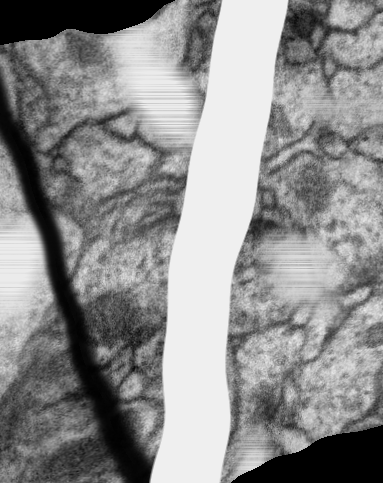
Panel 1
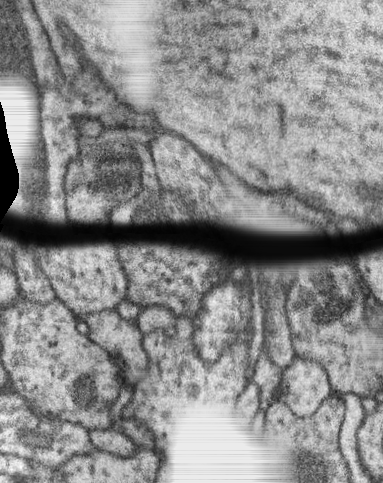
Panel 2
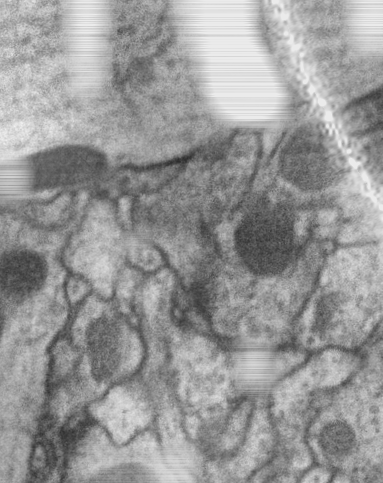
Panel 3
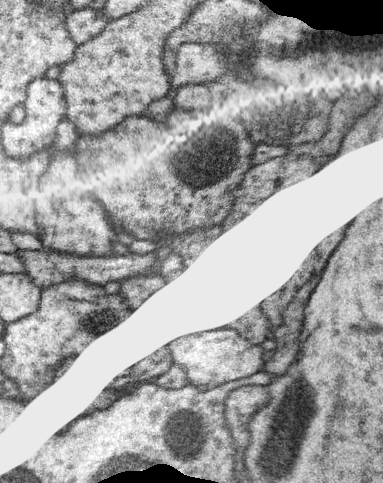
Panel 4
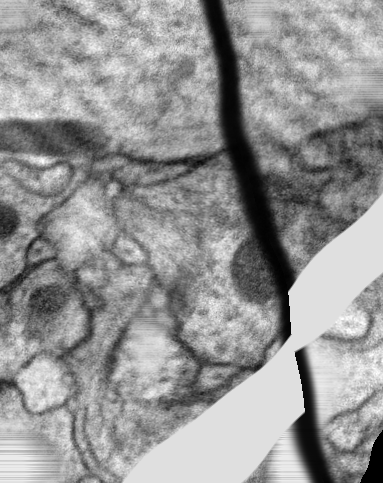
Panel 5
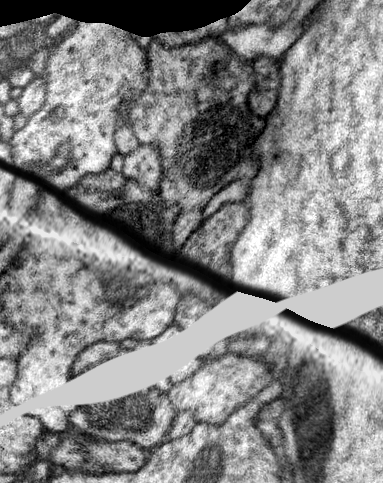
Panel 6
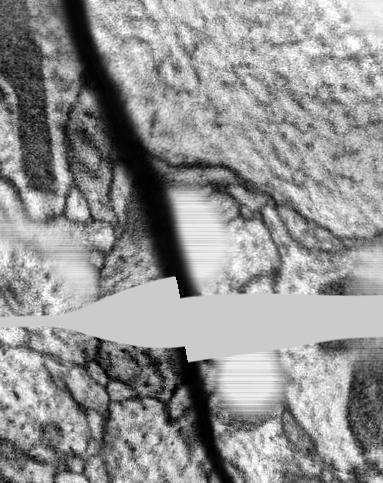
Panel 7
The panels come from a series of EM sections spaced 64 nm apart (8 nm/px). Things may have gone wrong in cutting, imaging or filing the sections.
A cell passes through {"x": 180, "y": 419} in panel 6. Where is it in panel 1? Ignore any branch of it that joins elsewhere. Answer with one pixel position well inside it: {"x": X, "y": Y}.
{"x": 124, "y": 125}

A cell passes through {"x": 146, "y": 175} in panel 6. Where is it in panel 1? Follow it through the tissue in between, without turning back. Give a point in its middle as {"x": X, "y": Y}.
{"x": 133, "y": 386}

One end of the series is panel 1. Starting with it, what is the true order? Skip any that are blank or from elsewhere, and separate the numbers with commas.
1, 7, 2, 4, 5, 3, 6

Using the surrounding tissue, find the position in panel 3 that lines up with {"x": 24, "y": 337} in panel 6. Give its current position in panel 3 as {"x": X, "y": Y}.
{"x": 170, "y": 415}

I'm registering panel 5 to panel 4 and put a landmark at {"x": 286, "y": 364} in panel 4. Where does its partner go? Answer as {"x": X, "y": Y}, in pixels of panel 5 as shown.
{"x": 103, "y": 162}

